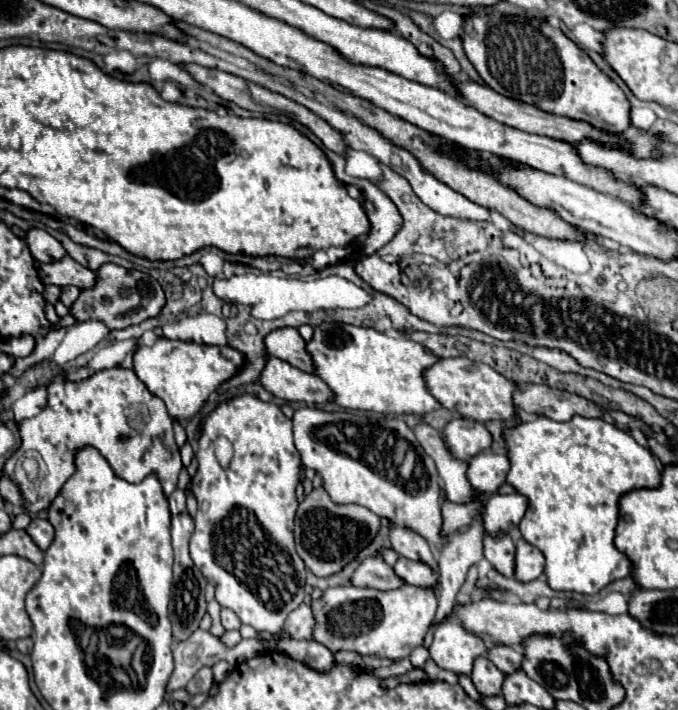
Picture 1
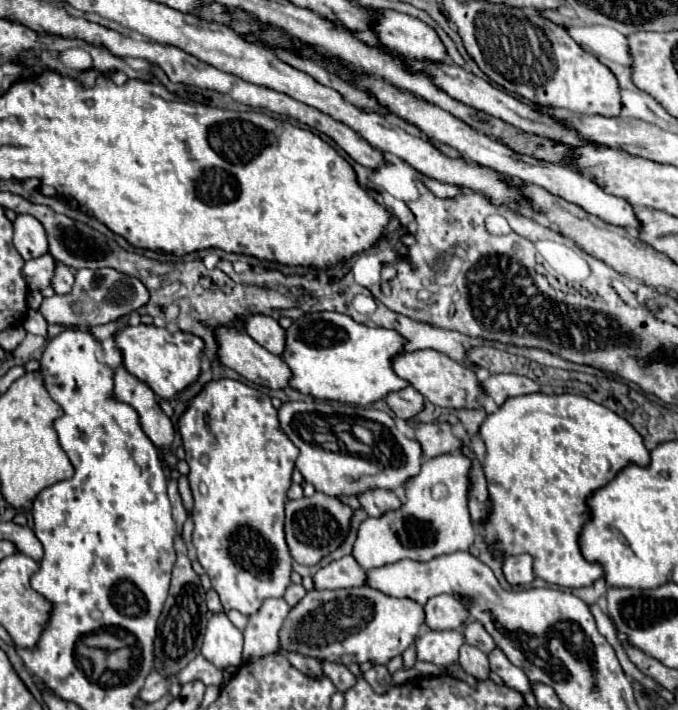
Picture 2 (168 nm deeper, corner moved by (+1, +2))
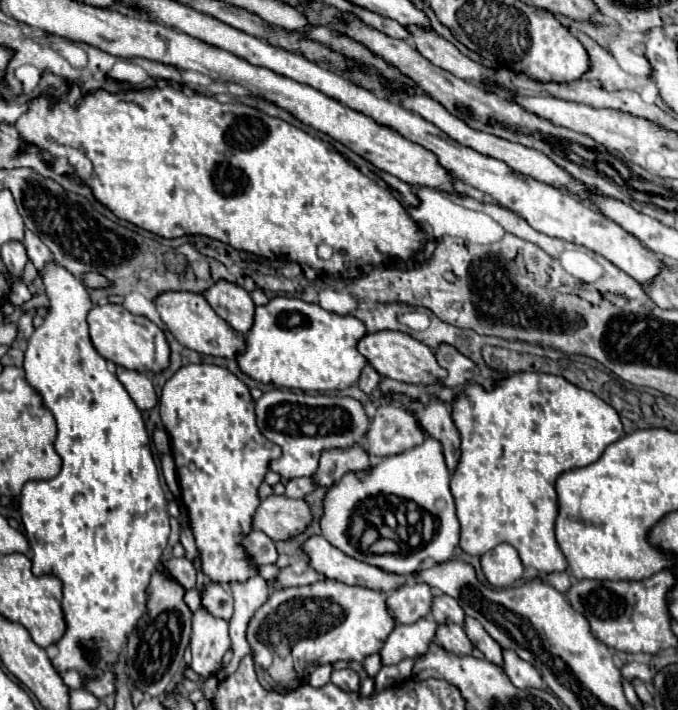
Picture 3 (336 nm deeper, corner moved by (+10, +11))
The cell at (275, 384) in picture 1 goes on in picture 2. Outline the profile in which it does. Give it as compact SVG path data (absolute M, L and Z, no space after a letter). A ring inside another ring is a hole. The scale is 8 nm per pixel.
M217 326L213 336L215 336L215 342L217 342L217 360L223 366L227 366L227 368L235 370L237 374L241 374L243 378L247 378L247 380L251 380L259 386L271 388L271 390L289 386L291 370L287 368L287 364L279 356L275 356L275 354L267 352L263 346L259 346L249 334L239 332L233 326Z

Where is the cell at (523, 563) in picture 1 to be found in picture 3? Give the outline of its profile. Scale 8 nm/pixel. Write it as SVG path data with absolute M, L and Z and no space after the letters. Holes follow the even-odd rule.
M502 543L490 553L482 555L482 569L488 583L494 587L508 587L524 573L518 551L508 543Z

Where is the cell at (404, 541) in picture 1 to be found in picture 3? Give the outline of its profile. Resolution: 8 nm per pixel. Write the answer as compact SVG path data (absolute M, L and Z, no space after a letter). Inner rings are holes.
M358 445L346 451L334 449L334 451L324 451L320 457L320 467L316 473L316 481L322 487L332 487L336 485L346 473L354 471L370 471L372 463L370 463L370 455L360 449Z

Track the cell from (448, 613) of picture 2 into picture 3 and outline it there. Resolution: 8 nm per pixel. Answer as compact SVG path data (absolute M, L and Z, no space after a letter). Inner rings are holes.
M402 585L388 595L388 609L394 613L396 623L414 623L432 611L434 593L430 585Z

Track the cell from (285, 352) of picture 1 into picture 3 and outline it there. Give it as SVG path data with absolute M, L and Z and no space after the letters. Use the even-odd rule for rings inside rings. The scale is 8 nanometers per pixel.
M218 281L214 283L206 293L206 301L212 305L212 309L238 333L246 335L254 325L254 301L248 291L234 283Z

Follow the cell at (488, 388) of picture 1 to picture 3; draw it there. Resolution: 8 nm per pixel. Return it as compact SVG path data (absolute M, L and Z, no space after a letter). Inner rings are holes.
M382 331L382 333L368 333L360 343L358 351L368 359L368 363L382 373L384 377L402 381L402 383L414 383L414 385L434 385L446 377L446 369L438 365L434 351L420 343L418 339L410 337L408 333L400 331Z

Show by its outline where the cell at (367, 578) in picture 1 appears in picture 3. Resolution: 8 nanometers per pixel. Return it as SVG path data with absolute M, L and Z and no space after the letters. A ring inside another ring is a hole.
M306 557L292 559L292 563L286 569L280 569L280 575L274 583L268 583L268 587L280 589L280 587L296 587L296 585L312 585L316 581L322 581L326 575L312 569Z

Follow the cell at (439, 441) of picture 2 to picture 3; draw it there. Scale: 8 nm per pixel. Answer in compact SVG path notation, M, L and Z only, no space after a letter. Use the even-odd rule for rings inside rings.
M380 405L368 429L370 455L392 457L412 447L422 445L426 439L424 429L416 421L414 413L400 405Z

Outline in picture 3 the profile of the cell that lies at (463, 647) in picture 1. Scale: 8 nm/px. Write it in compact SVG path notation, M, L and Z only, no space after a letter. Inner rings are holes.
M422 619L412 625L396 625L386 639L386 645L380 649L382 665L392 665L406 657L424 655L436 637L436 629L438 623L432 619Z

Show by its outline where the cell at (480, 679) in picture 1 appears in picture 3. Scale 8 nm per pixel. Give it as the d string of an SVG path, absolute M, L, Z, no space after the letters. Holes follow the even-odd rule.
M438 625L438 633L434 639L440 647L444 647L448 653L464 657L464 655L472 655L472 641L468 639L468 635L464 633L464 629L460 625Z

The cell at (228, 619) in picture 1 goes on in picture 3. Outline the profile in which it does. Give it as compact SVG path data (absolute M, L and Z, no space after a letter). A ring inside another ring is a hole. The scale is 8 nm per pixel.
M168 557L162 561L162 565L166 565L166 573L184 585L184 589L196 589L196 567L188 559Z

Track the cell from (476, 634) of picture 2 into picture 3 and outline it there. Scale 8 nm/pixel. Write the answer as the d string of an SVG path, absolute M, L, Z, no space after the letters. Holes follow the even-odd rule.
M446 595L434 597L432 615L434 615L434 619L436 619L438 623L444 623L444 625L450 625L450 623L464 625L464 619L466 619L464 609L462 609L452 597L446 597Z

